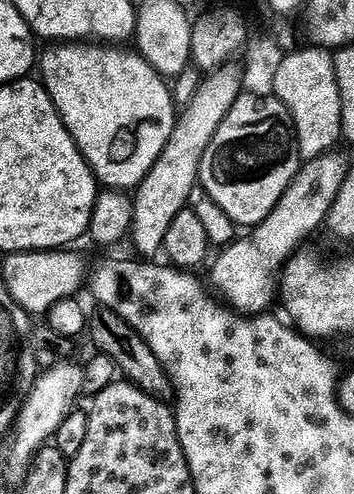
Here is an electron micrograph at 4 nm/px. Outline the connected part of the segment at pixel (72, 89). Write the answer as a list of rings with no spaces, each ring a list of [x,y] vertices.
[[[63,41],[63,42],[60,42],[58,45],[51,45],[48,47],[51,47],[51,48],[49,48],[48,51],[44,53],[44,55],[42,52],[42,55],[41,55],[41,67],[43,63],[43,76],[41,76],[41,82],[43,84],[44,89],[47,90],[47,92],[49,93],[49,97],[53,101],[53,105],[59,110],[59,115],[63,119],[64,125],[66,125],[66,127],[69,129],[69,133],[73,137],[73,141],[75,142],[75,144],[77,144],[77,146],[79,146],[79,152],[82,155],[84,155],[84,157],[87,158],[87,164],[91,166],[91,172],[95,175],[96,180],[98,180],[98,182],[102,184],[104,188],[114,189],[116,191],[121,191],[121,192],[126,192],[128,189],[138,188],[141,180],[145,178],[145,176],[149,173],[149,169],[153,169],[153,165],[157,161],[157,157],[161,157],[161,153],[165,149],[165,145],[169,141],[169,137],[171,136],[171,134],[173,133],[173,129],[175,128],[175,121],[177,118],[177,104],[175,100],[172,98],[172,88],[168,86],[168,84],[166,87],[166,85],[163,84],[163,83],[166,83],[164,76],[158,75],[158,73],[156,73],[156,71],[154,71],[150,67],[150,65],[148,65],[148,63],[146,63],[146,61],[143,60],[143,56],[136,53],[134,50],[131,50],[132,52],[123,51],[127,49],[120,49],[118,46],[115,46],[115,45],[92,45],[90,42],[87,42],[87,41]]]

